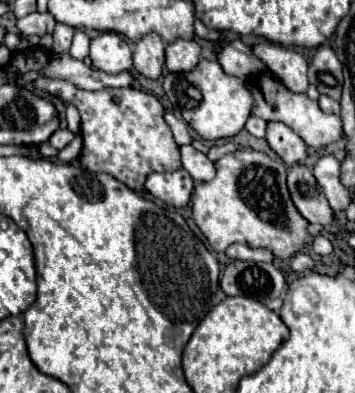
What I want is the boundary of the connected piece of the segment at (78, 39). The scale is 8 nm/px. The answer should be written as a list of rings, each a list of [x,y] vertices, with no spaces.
[[[79,29],[75,31],[69,53],[71,53],[73,59],[85,59],[87,57],[87,53],[89,53],[89,37],[83,31],[79,31]]]

